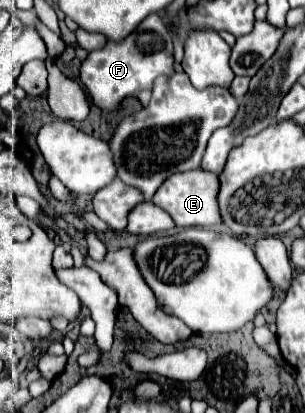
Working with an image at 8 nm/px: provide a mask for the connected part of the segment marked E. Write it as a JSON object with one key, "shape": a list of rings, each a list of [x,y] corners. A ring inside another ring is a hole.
{"shape":[[[194,169],[188,173],[170,175],[170,179],[164,181],[164,187],[156,191],[152,201],[166,213],[170,213],[170,217],[176,221],[178,227],[216,227],[222,223],[218,207],[218,191],[220,191],[220,179],[216,173]]]}

